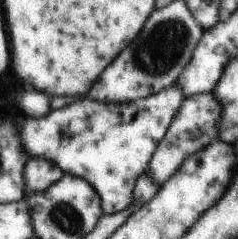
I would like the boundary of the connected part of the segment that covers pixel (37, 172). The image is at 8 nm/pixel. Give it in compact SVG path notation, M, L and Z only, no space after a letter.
M35 157L24 167L24 180L27 193L45 191L52 183L63 177L64 171L52 161Z

